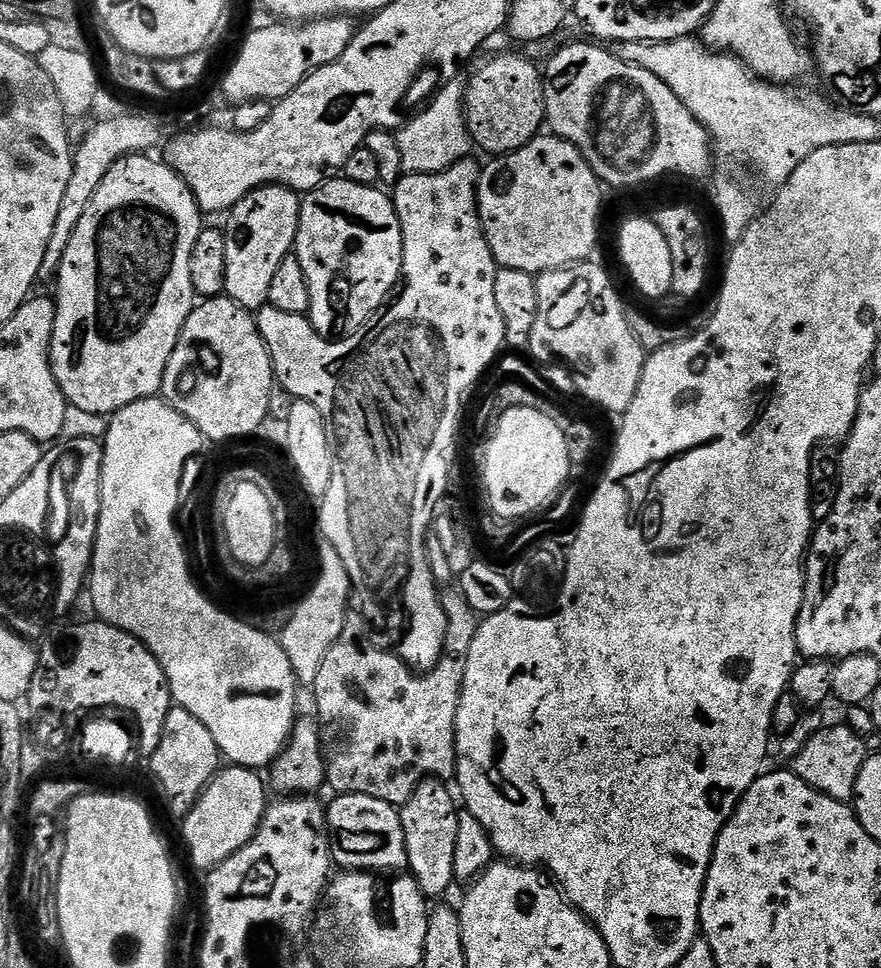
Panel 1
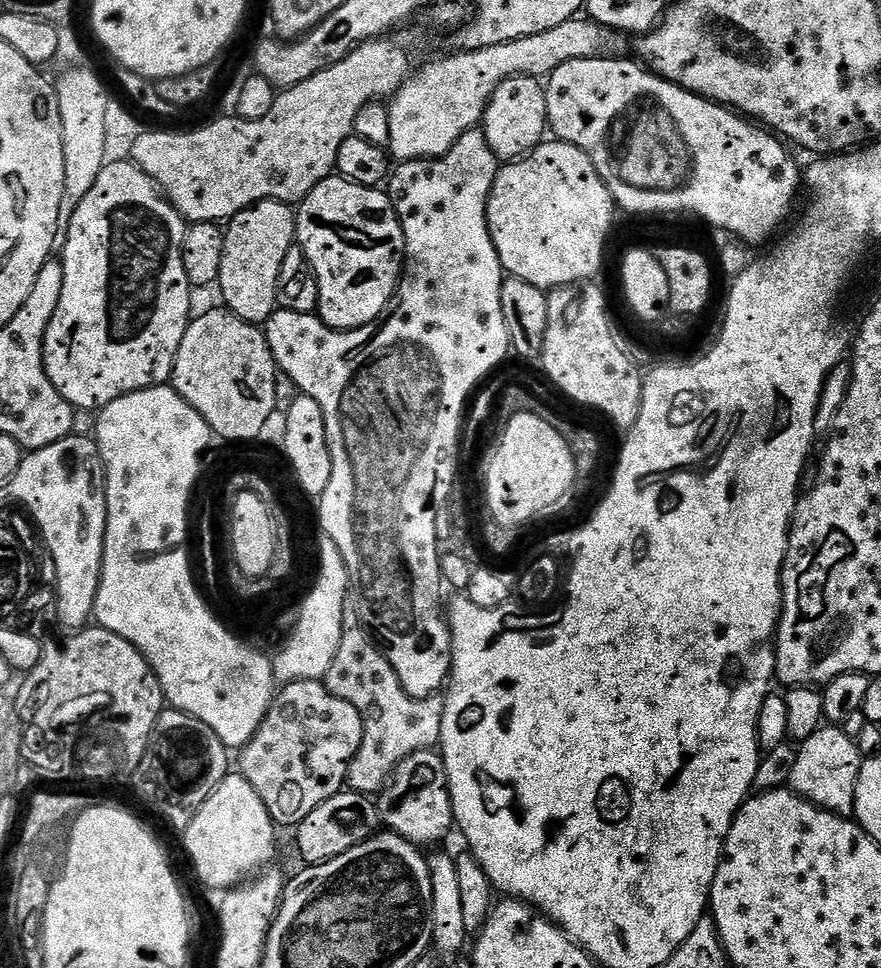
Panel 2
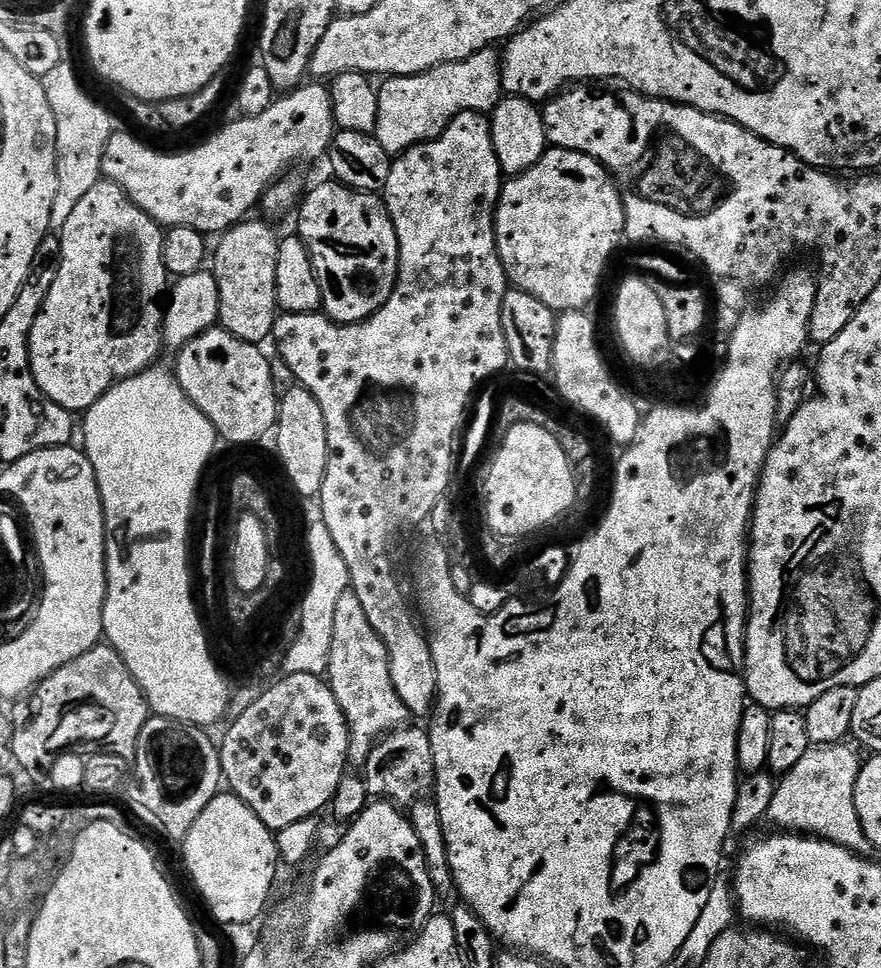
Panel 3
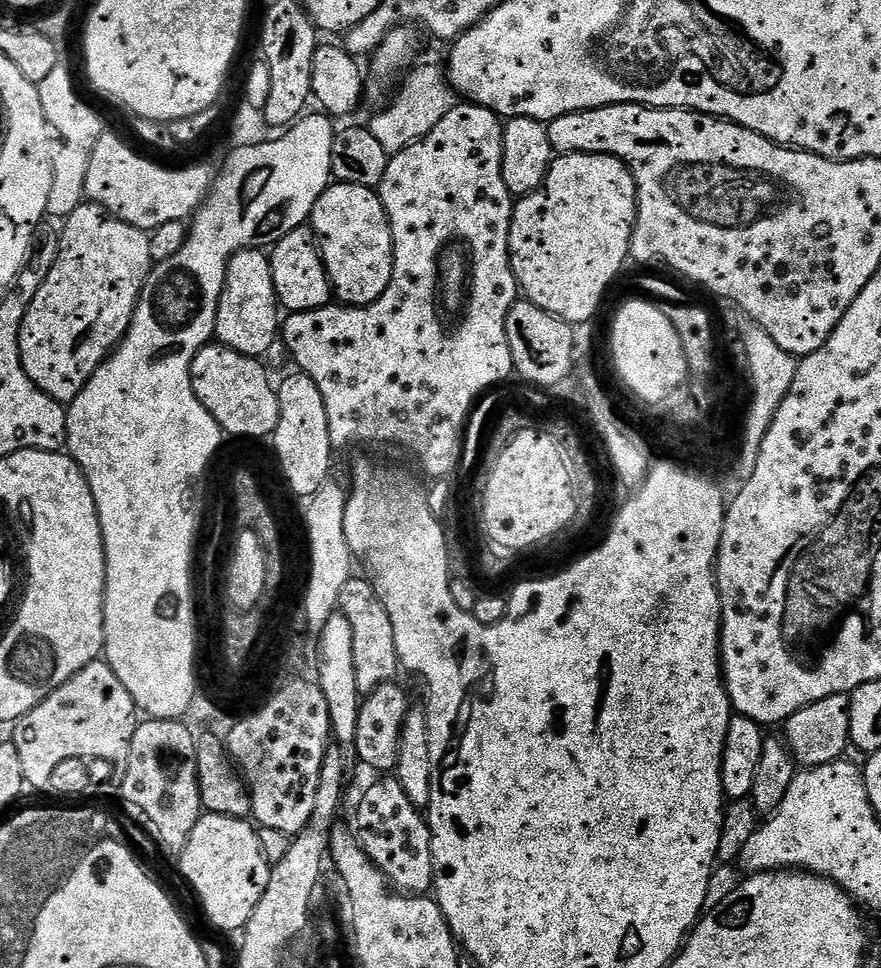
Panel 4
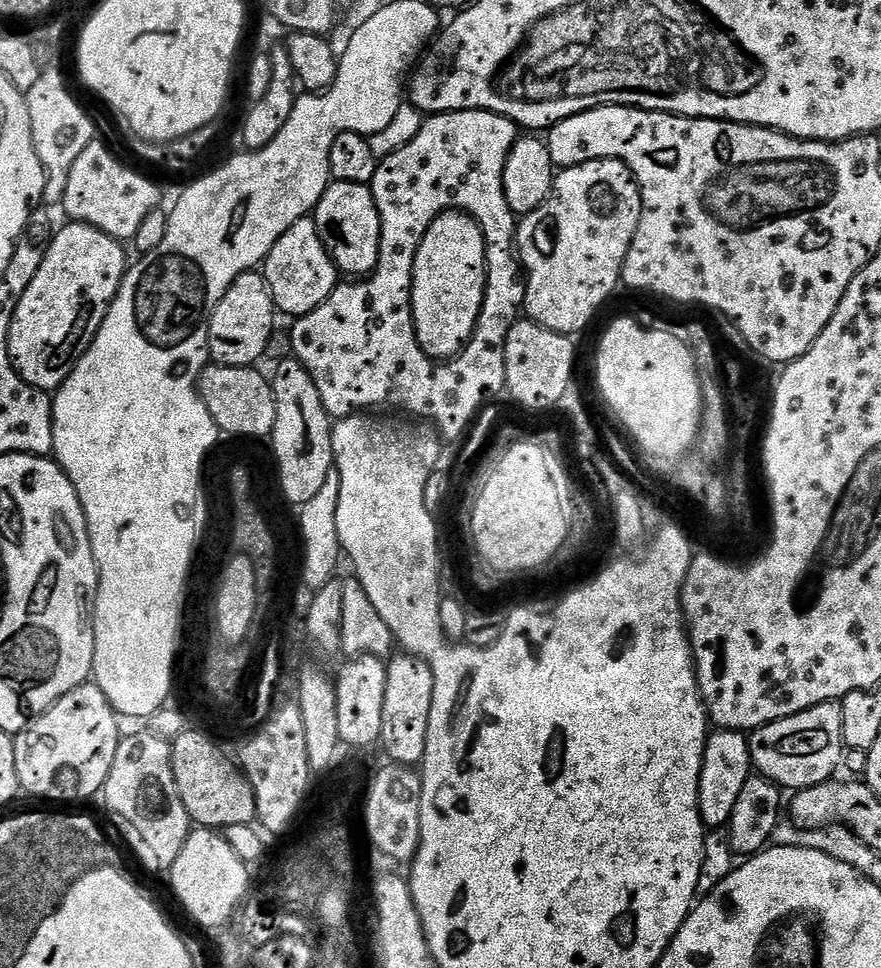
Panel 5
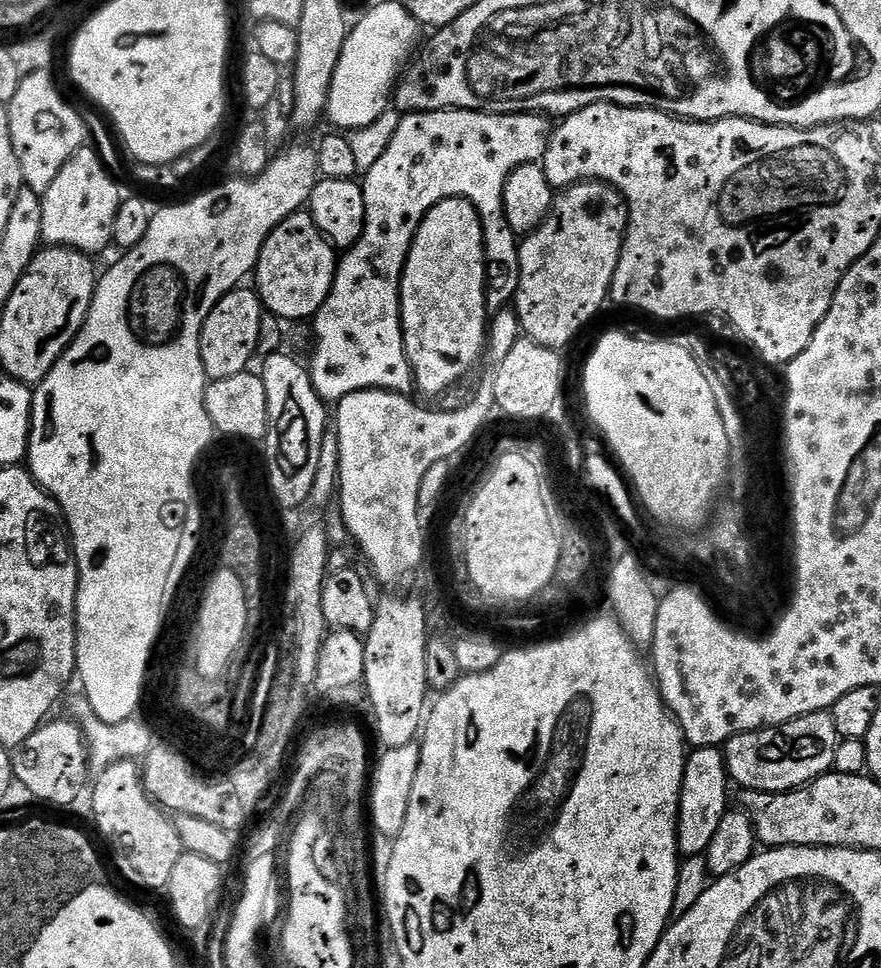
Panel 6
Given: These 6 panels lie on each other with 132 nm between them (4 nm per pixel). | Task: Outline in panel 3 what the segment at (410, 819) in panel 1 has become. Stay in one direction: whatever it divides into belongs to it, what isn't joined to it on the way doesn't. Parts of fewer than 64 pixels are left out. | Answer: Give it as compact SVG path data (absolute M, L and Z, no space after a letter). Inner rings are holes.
M405 726L388 733L372 747L370 758L362 769L362 777L372 798L387 800L397 806L410 806L433 791L436 771L432 737L420 728Z

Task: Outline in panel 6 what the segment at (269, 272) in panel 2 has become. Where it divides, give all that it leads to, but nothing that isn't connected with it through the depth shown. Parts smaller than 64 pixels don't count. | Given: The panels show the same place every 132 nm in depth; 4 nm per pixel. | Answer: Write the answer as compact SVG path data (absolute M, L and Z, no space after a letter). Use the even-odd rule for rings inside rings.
M251 287L233 288L216 303L206 318L200 335L200 353L204 374L209 381L234 378L234 374L245 371L258 352L258 334L262 326L265 307Z

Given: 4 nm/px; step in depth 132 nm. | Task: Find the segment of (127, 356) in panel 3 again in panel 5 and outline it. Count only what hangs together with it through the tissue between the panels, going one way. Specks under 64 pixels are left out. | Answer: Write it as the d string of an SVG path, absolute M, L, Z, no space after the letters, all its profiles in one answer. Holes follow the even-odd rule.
M68 222L65 225L61 232L59 229L53 235L34 282L26 286L26 294L22 294L22 302L18 302L14 310L8 339L10 362L16 373L30 386L49 394L55 393L62 382L70 378L77 360L82 358L82 354L94 342L118 294L122 278L130 267L130 259L124 253L125 245L121 241L110 238L105 232L89 224Z

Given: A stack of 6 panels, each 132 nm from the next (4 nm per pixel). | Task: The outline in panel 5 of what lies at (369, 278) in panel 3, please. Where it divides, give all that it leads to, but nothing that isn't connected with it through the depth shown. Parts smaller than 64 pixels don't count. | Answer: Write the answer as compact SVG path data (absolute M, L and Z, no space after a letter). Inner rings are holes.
M342 182L329 183L314 209L318 234L335 262L337 269L348 278L367 277L378 262L380 249L380 215L374 202L374 194L367 184Z

